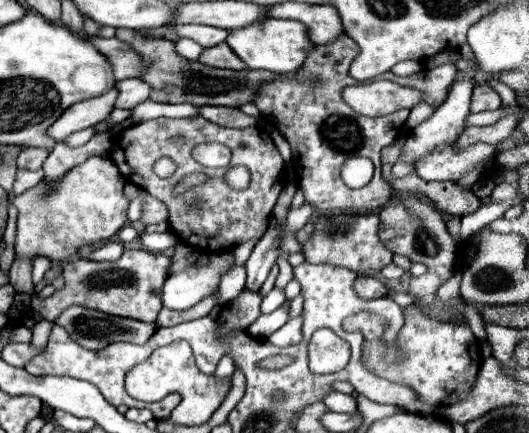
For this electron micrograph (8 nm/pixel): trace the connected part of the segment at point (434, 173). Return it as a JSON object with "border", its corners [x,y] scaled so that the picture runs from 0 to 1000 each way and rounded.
{"border":[[[839,333],[820,342],[817,356],[794,365],[786,374],[786,397],[794,411],[862,420],[877,397],[907,383],[934,351],[938,342],[926,333],[888,333],[881,342],[866,342],[862,333]]]}

